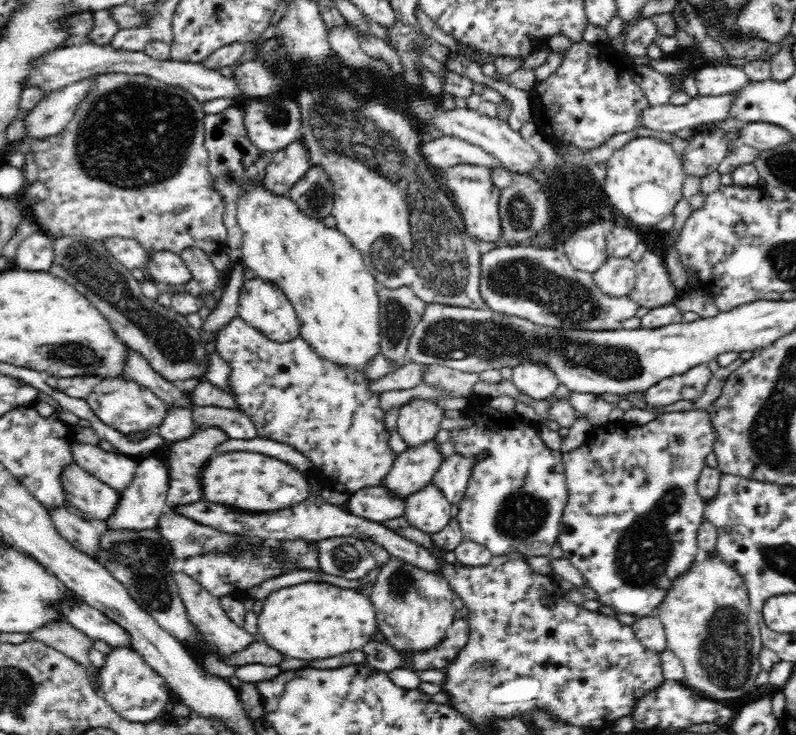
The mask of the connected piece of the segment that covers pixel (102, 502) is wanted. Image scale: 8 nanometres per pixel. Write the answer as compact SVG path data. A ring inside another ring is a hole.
M76 462L64 466L59 477L68 506L76 506L92 519L108 520L118 502L119 491L80 468Z

